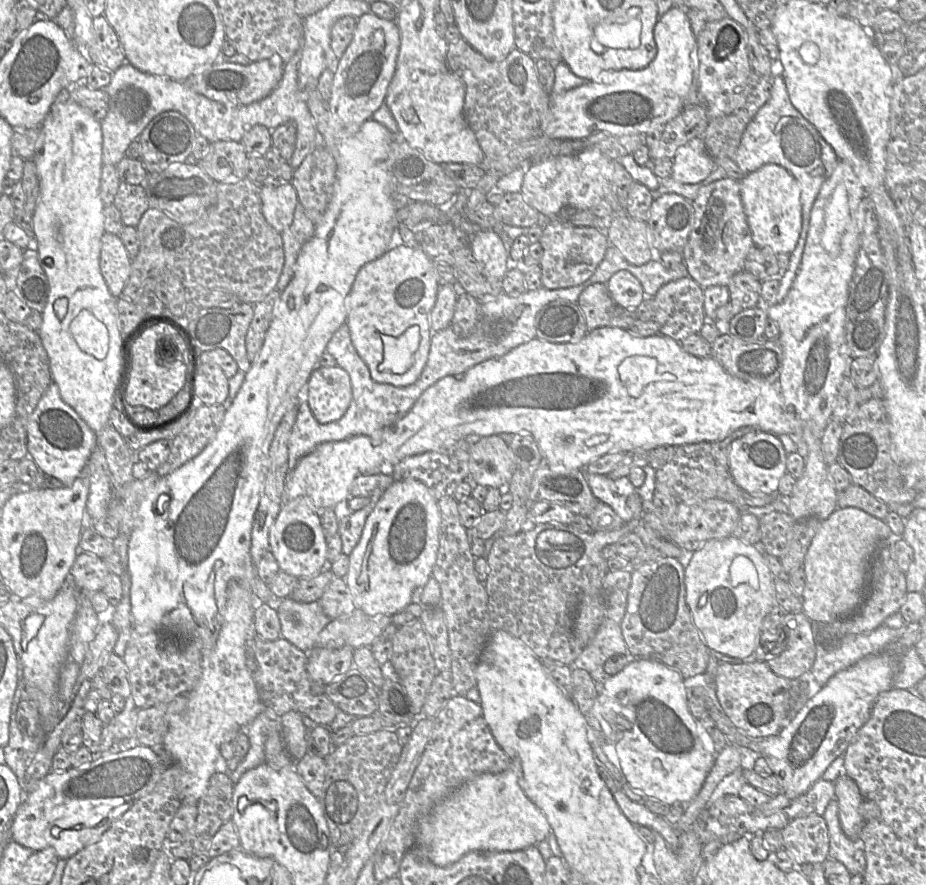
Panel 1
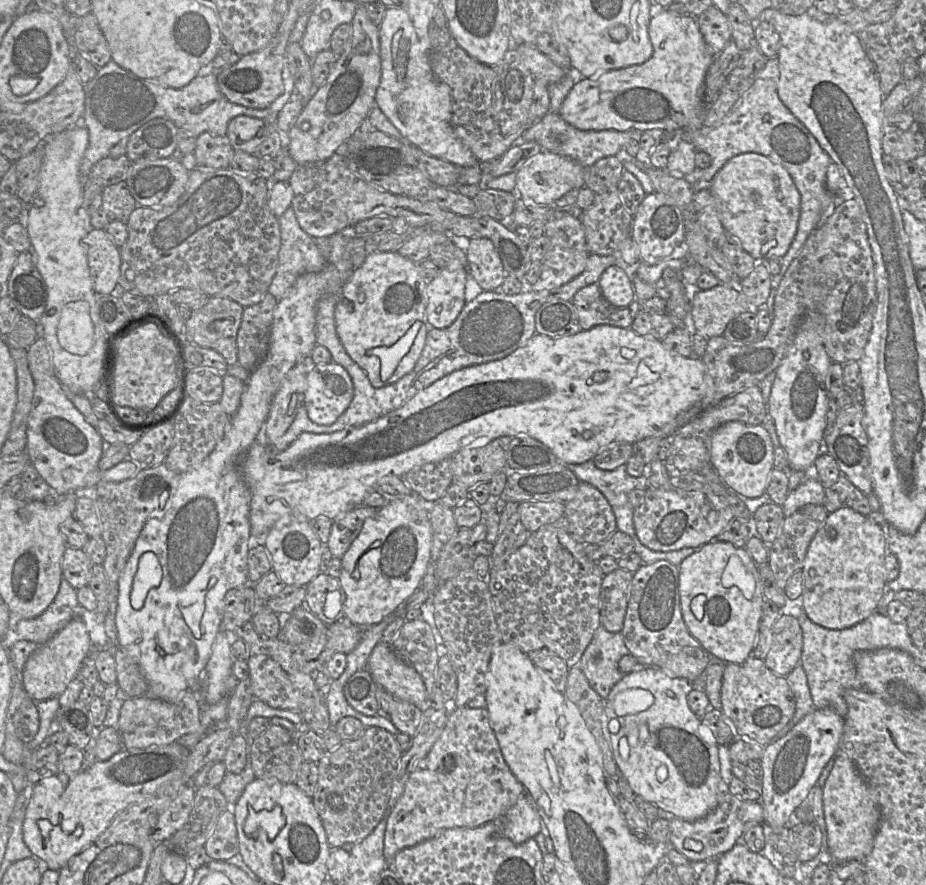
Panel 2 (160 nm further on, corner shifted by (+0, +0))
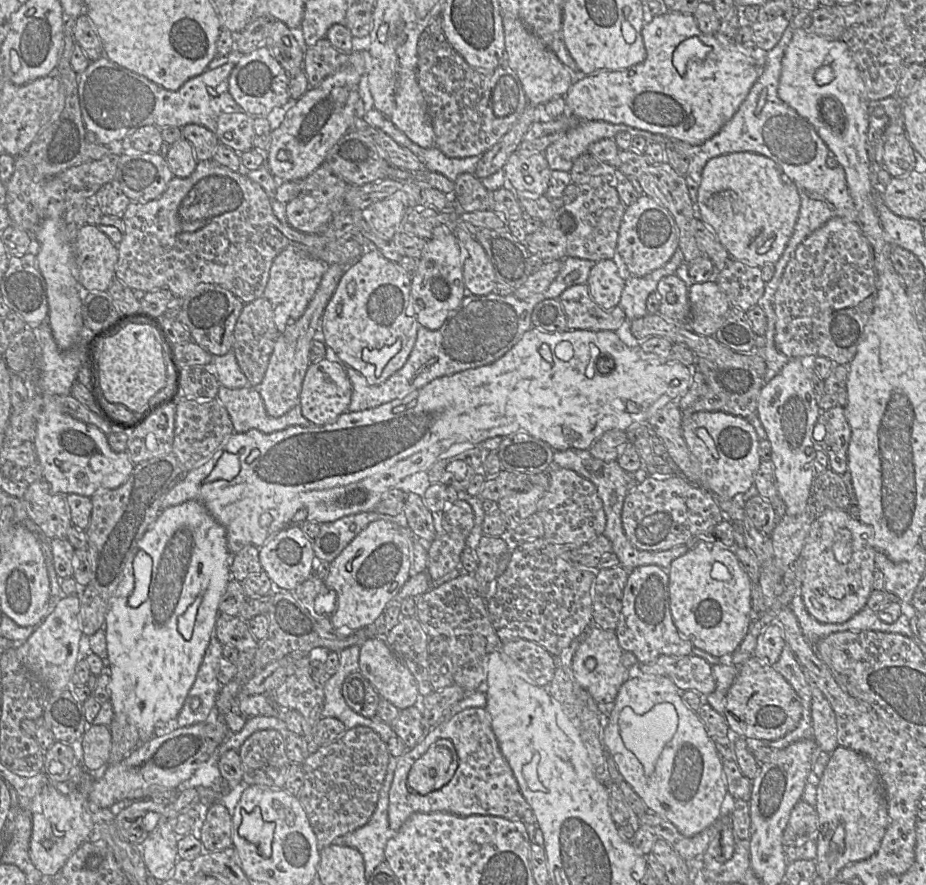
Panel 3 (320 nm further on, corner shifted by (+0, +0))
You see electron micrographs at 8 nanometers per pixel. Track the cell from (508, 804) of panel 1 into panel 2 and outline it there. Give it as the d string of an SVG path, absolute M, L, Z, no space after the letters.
M523 793L499 821L501 833L515 844L521 844L543 829L542 819L531 804L529 793Z

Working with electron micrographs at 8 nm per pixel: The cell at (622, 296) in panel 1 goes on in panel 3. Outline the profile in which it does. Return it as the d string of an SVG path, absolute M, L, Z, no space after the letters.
M607 259L595 262L586 284L595 303L607 310L619 305L625 280L619 276L616 263Z

